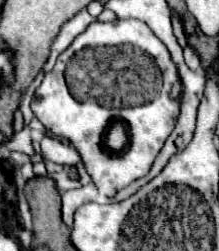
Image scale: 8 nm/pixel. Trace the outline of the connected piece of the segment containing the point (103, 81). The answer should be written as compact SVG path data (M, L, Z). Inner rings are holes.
M115 19L111 23L101 21L91 23L69 45L69 49L59 55L53 71L45 75L41 87L35 91L31 109L35 117L45 125L45 129L67 139L75 147L95 187L103 195L113 197L123 187L149 173L165 139L175 129L179 99L181 99L179 69L173 63L167 47L155 37L147 23L137 19ZM113 121L121 121L129 133L129 145L121 153L111 153L105 147L105 133Z

